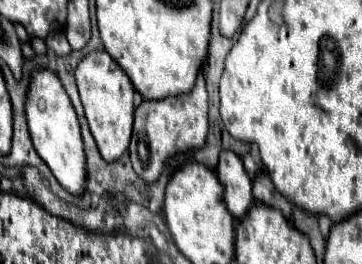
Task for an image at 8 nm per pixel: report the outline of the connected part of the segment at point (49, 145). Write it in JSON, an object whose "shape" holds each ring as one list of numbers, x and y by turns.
{"shape":[[39,69,33,73,29,95,27,95,27,123,31,131,33,145,47,167,53,171,55,179,71,193,83,195,87,189,87,165,85,165,85,151,79,121,75,109,65,93,59,77,49,69]]}

